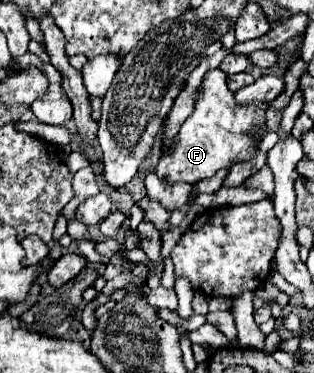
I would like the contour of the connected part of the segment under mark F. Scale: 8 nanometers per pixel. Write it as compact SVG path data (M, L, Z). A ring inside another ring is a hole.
M220 69L208 71L194 99L192 115L182 123L174 143L162 151L156 175L160 179L166 179L168 183L184 181L192 185L196 181L212 177L222 167L230 167L236 161L252 159L254 149L260 141L254 141L248 133L254 127L266 125L264 111L264 103L252 103L248 107L232 105L232 91L228 91L226 87L226 75Z

